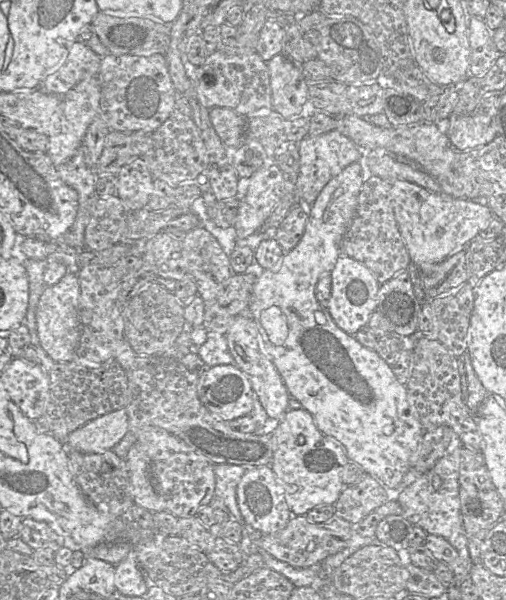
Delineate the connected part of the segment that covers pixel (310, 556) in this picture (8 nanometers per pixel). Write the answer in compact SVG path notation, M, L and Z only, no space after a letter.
M292 515L283 529L271 534L262 533L248 525L249 538L260 550L296 568L320 564L328 556L349 546L353 531L353 524L335 515L330 521L321 524L310 522L305 515Z

